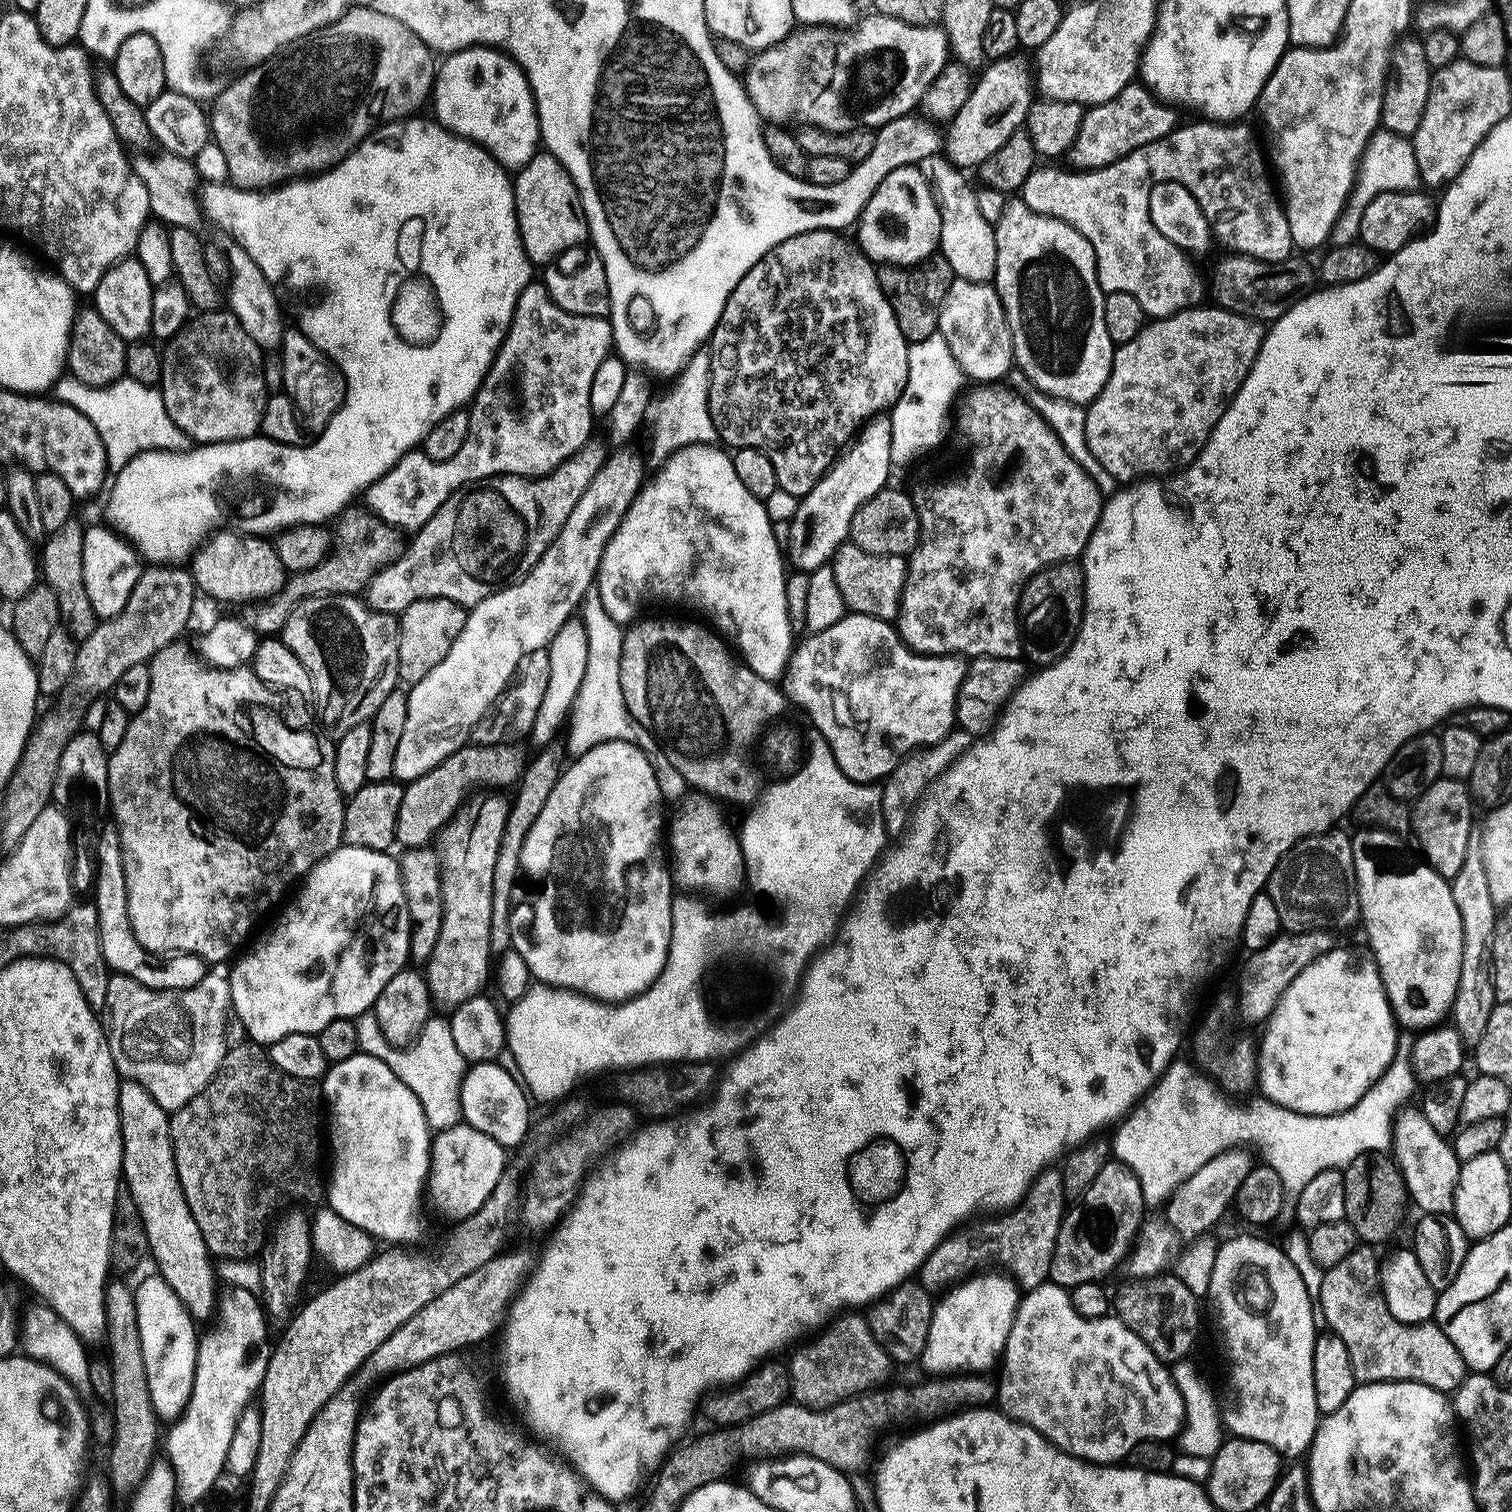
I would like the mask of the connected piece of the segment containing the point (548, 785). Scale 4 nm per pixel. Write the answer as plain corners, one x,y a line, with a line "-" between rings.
549,743
547,746
549,748
544,748
541,750
540,754
533,760
531,759
531,762
527,765
527,767
524,768
522,774
520,775
518,779
518,785
515,787
516,791
516,801
513,799
511,801
509,810
508,810
508,817
505,820
505,826
504,826
504,833
502,834
502,842
500,843
500,849
498,850
498,858
496,859
496,865
494,866
494,882
492,883
492,911
496,914
496,924
500,924
500,932
504,932
504,923
508,921
508,919
504,916
504,904
507,904
509,907
513,907
514,904
514,896
512,895
512,891
516,888
516,879
519,878
519,876
522,876
522,869
520,867
520,851
522,850
522,846
524,845
525,838
528,837
528,832
532,827
534,826
534,822
538,818
538,814
542,814
542,806
546,806
546,798
550,798
550,790
554,790
554,786
558,782
558,778
560,777
561,771
562,771
562,763
560,762
566,758
566,752
563,747
560,748
556,744

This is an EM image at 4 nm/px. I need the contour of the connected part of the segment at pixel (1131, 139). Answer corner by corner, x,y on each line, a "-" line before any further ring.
1140,82
1127,84
1114,98
1105,104
1093,104
1085,111
1084,121
1076,143
1070,149
1070,157
1077,169
1105,168
1115,160
1128,156
1134,150
1155,140
1169,136
1178,126
1177,109
1165,102

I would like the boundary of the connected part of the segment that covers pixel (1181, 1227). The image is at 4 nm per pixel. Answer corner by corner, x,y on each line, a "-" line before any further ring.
1229,1150
1222,1156
1216,1156
1168,1197
1166,1202
1172,1206
1172,1221
1167,1223
1167,1227
1171,1231
1176,1231
1187,1242
1199,1241
1212,1232
1211,1228
1223,1218
1228,1204
1230,1208
1235,1201
1238,1186
1242,1186
1246,1174
1250,1174
1254,1166
1254,1160
1244,1152
1247,1151

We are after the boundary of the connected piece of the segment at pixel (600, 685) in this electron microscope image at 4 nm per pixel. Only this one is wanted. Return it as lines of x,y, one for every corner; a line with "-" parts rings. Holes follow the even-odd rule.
599,587
588,589
578,609
582,617
582,625
588,643
588,657
586,658
586,674
582,678
582,686
578,690
576,699
572,703
572,711
567,717
568,744
566,752
575,758
586,754
594,746
605,744
607,740
626,740
638,745
656,771
660,783
660,794
665,801
681,799
680,792
689,791
690,785
684,781
682,774
674,770
673,757
662,747
659,740
648,729
643,728
630,714
626,706
626,698
622,698
622,682
620,681
620,659
624,644
618,644
614,652
604,648
604,615
603,598
-
608,652
608,654
606,654
-
680,796
680,797
679,797

